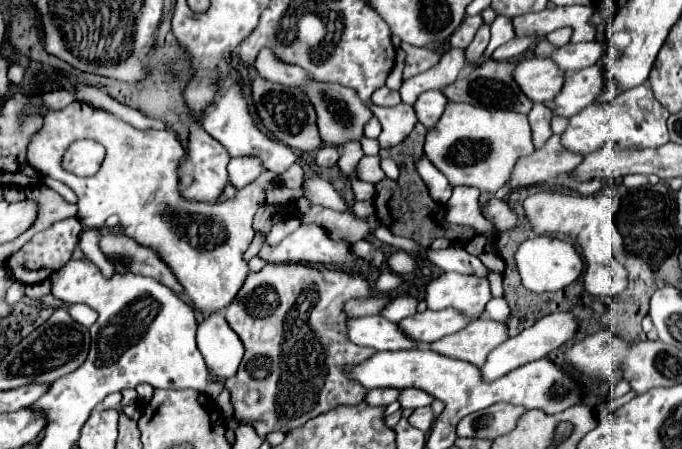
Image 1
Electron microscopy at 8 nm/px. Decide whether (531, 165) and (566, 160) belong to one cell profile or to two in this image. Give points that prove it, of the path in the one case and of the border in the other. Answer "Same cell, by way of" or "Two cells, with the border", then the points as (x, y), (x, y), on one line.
Same cell, by way of (549, 166)

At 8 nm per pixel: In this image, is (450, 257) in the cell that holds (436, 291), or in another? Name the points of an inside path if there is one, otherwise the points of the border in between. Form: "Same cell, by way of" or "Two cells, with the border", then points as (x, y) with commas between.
Two cells, with the border (437, 273), (451, 271), (458, 272), (459, 274), (475, 275), (479, 278), (488, 279)

